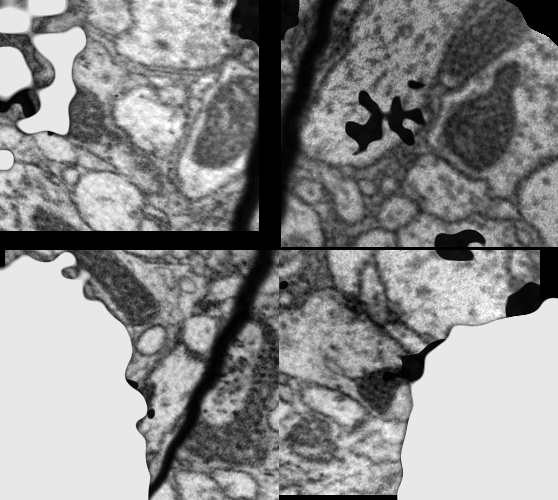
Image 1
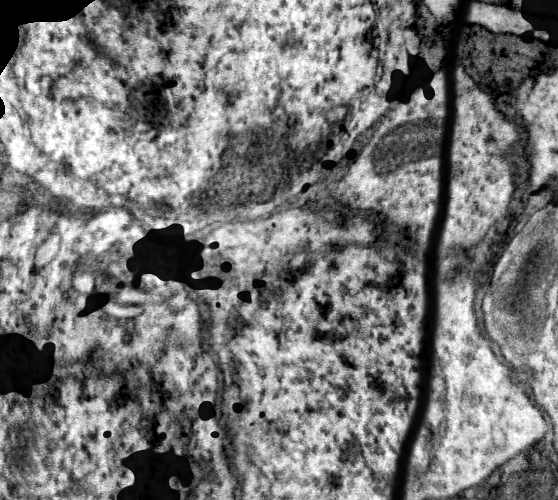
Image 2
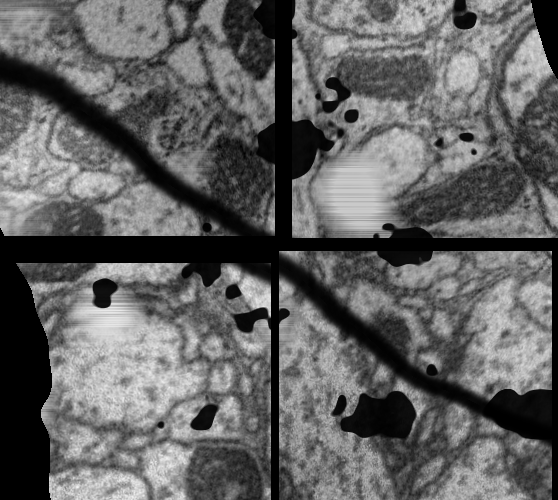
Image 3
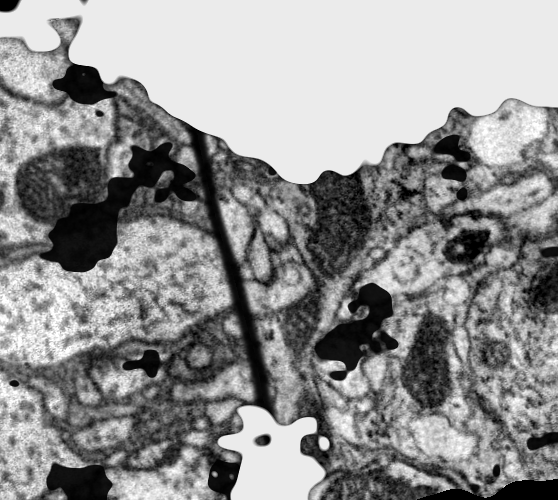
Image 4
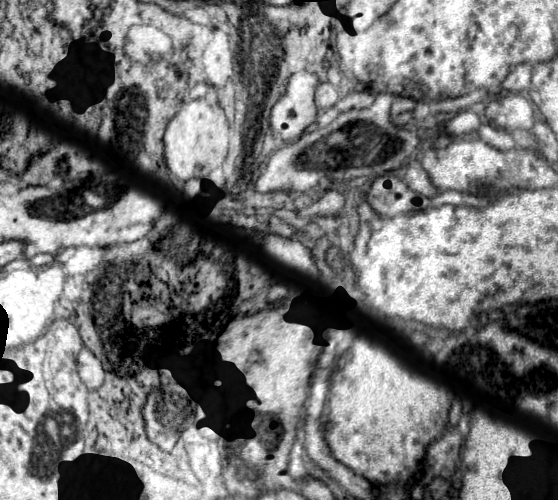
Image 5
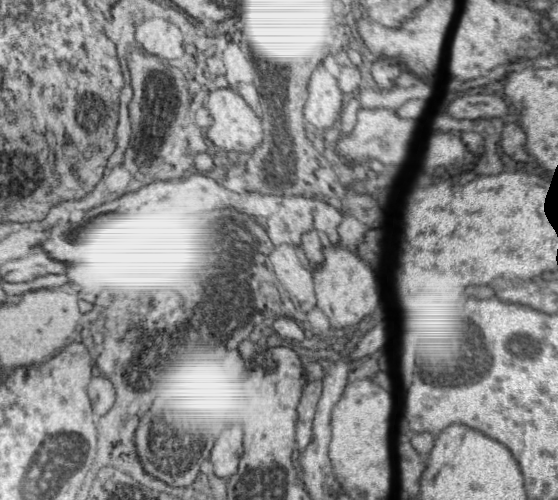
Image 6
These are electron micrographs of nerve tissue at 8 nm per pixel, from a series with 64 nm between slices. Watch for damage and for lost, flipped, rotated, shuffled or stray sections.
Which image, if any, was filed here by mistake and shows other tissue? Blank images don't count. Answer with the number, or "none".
2

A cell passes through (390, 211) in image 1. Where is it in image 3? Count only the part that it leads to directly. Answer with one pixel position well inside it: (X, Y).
(222, 380)

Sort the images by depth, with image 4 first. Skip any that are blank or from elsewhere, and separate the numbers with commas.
4, 6, 3, 5, 1

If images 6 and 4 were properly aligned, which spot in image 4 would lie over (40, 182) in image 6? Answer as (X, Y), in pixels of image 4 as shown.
(536, 290)

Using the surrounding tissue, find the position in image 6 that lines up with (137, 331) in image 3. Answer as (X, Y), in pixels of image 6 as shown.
(348, 417)

